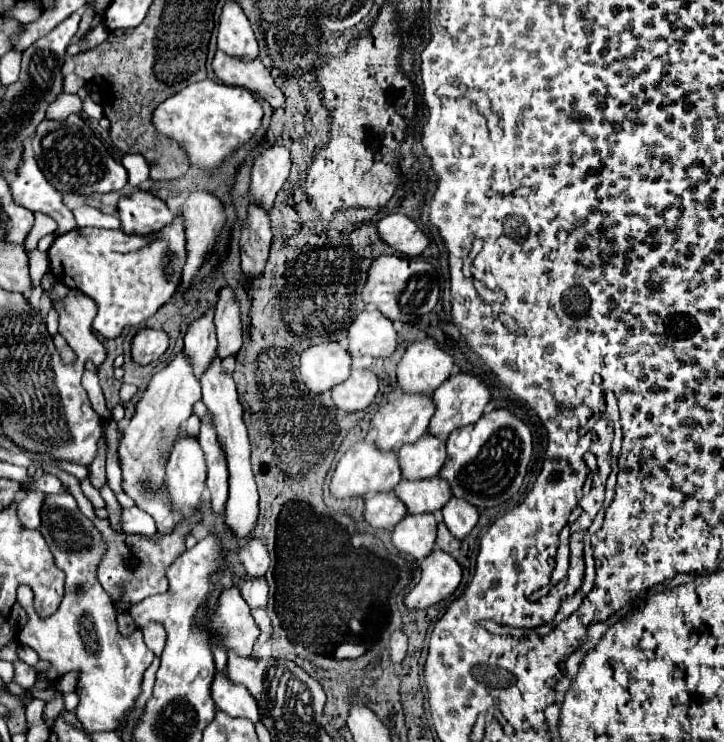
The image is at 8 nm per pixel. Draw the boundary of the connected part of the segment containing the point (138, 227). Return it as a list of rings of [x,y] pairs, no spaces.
[[[135,192],[119,198],[117,210],[121,218],[121,230],[135,236],[151,236],[163,230],[163,226],[169,226],[175,218],[163,200],[149,192]]]

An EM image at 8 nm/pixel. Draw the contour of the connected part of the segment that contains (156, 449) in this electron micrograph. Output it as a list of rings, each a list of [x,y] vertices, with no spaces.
[[[181,350],[173,362],[157,372],[141,400],[135,404],[135,414],[129,426],[123,428],[123,440],[119,444],[119,458],[123,470],[123,492],[135,502],[137,508],[151,514],[157,522],[159,532],[171,532],[179,520],[179,512],[171,510],[171,498],[167,498],[167,490],[163,490],[165,478],[165,458],[173,448],[173,440],[177,438],[179,428],[187,422],[193,412],[193,404],[201,398],[199,380],[193,374],[193,366]]]

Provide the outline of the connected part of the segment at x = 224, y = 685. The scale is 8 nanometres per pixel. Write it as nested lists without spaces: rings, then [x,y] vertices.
[[[217,672],[211,684],[211,698],[219,710],[233,718],[249,718],[251,722],[259,720],[259,704],[249,694],[245,686],[233,684],[225,672]]]

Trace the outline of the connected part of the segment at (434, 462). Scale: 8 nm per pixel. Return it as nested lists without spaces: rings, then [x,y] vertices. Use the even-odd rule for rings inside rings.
[[[425,434],[411,446],[401,446],[397,454],[405,480],[423,480],[437,476],[447,458],[445,440],[433,434]]]

